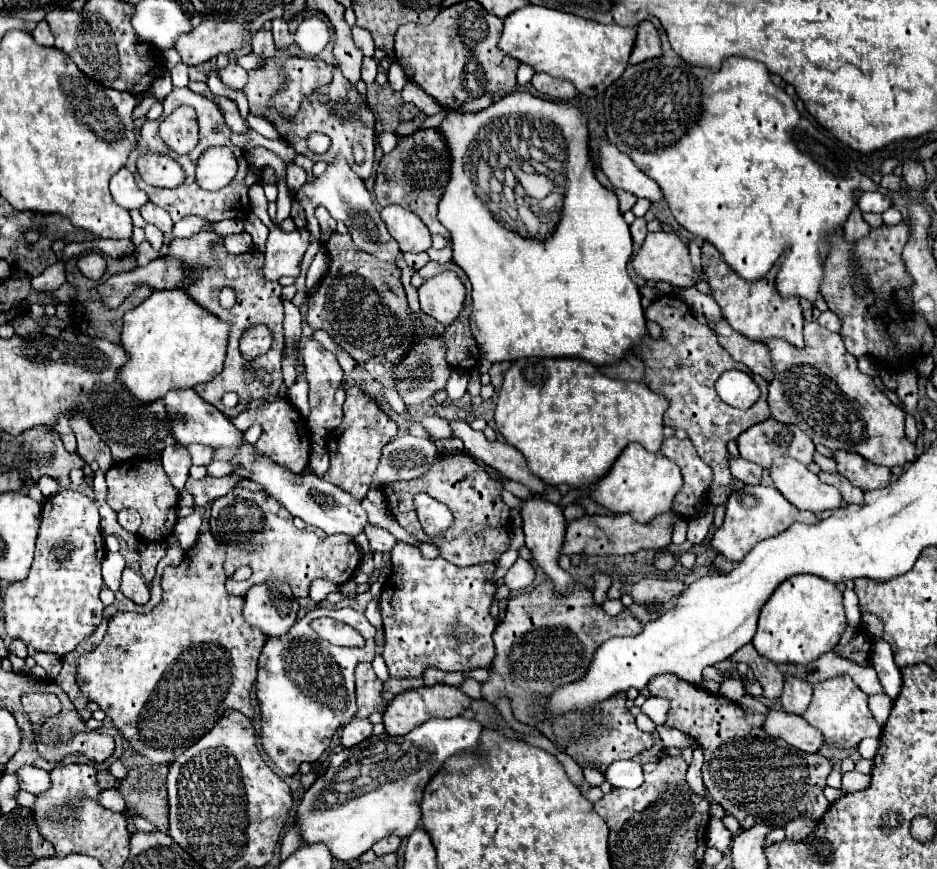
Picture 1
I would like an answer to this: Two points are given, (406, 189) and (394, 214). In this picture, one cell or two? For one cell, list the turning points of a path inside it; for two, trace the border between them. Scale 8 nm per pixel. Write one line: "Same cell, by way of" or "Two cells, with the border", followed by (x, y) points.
Two cells, with the border (383, 208), (393, 204), (405, 207), (408, 211), (412, 211), (412, 213), (415, 213), (422, 219), (432, 236)

